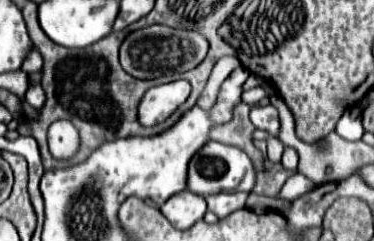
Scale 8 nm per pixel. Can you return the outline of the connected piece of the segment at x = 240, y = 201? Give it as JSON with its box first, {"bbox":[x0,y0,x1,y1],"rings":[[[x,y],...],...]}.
{"bbox":[206,193,248,219],"rings":[[[216,193],[216,195],[206,195],[206,203],[208,203],[208,209],[222,219],[232,211],[244,209],[246,197],[248,193]]]}

